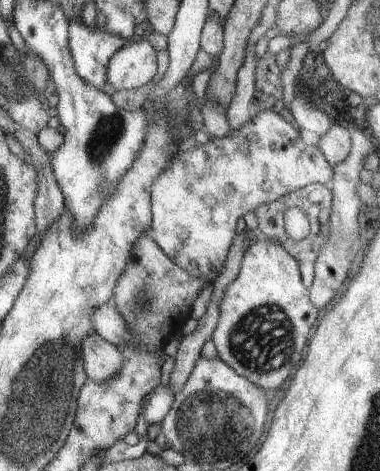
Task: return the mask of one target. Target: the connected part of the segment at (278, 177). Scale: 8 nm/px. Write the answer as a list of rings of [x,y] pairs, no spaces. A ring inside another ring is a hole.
[[[262,110],[258,112],[254,118],[247,121],[247,124],[243,124],[241,128],[231,129],[231,132],[223,138],[210,138],[205,144],[198,144],[192,150],[183,152],[177,150],[177,154],[169,160],[167,168],[153,180],[153,186],[151,186],[151,228],[150,234],[154,241],[159,245],[159,248],[175,261],[181,268],[187,270],[188,273],[198,274],[199,280],[207,280],[207,284],[212,283],[219,274],[221,274],[221,268],[224,266],[228,257],[228,252],[236,235],[237,220],[241,216],[245,216],[248,212],[254,212],[255,208],[261,206],[261,204],[267,204],[285,196],[287,192],[292,190],[299,190],[311,183],[326,183],[330,185],[334,175],[334,168],[327,162],[327,159],[323,156],[321,149],[317,146],[307,145],[301,139],[299,135],[300,129],[292,121],[283,118],[281,114],[277,112],[271,112],[271,110]]]

